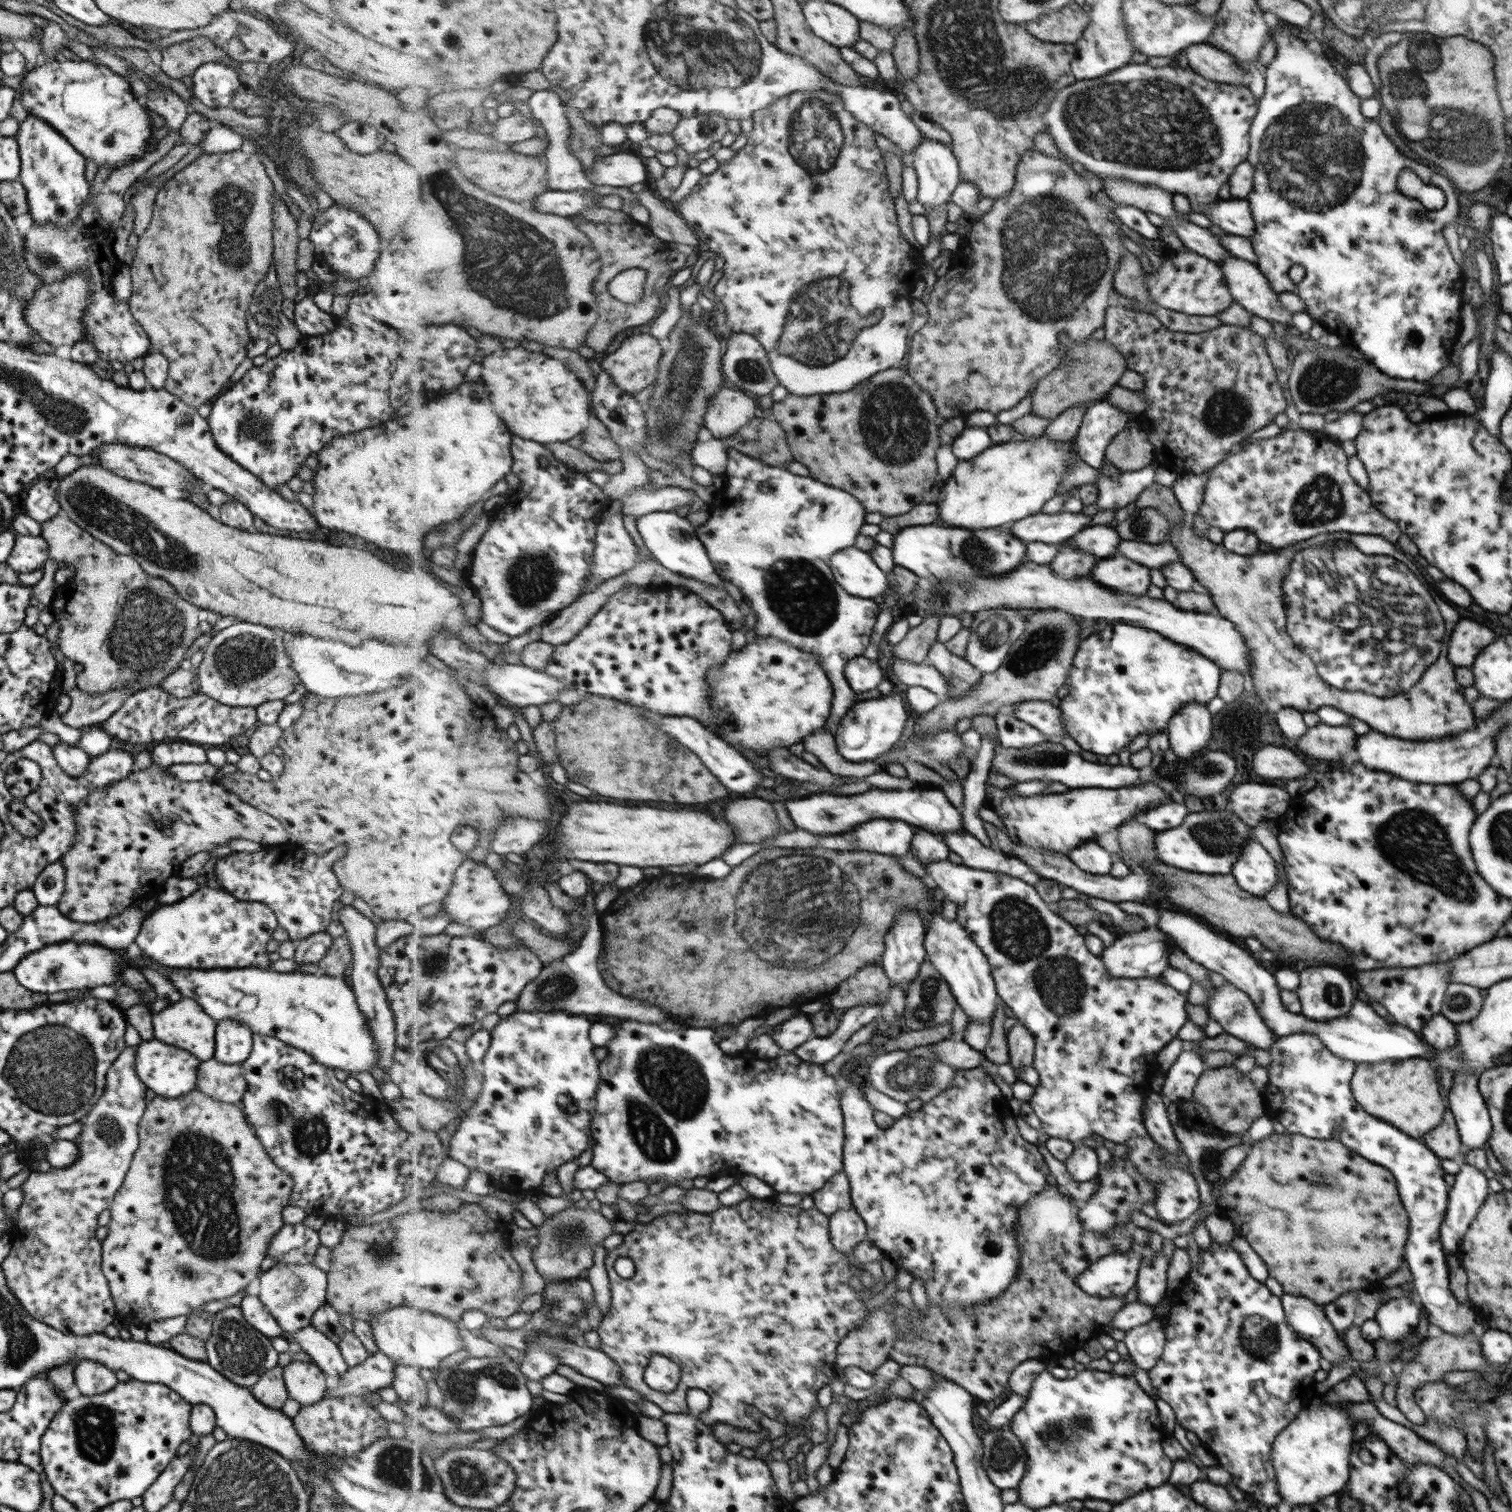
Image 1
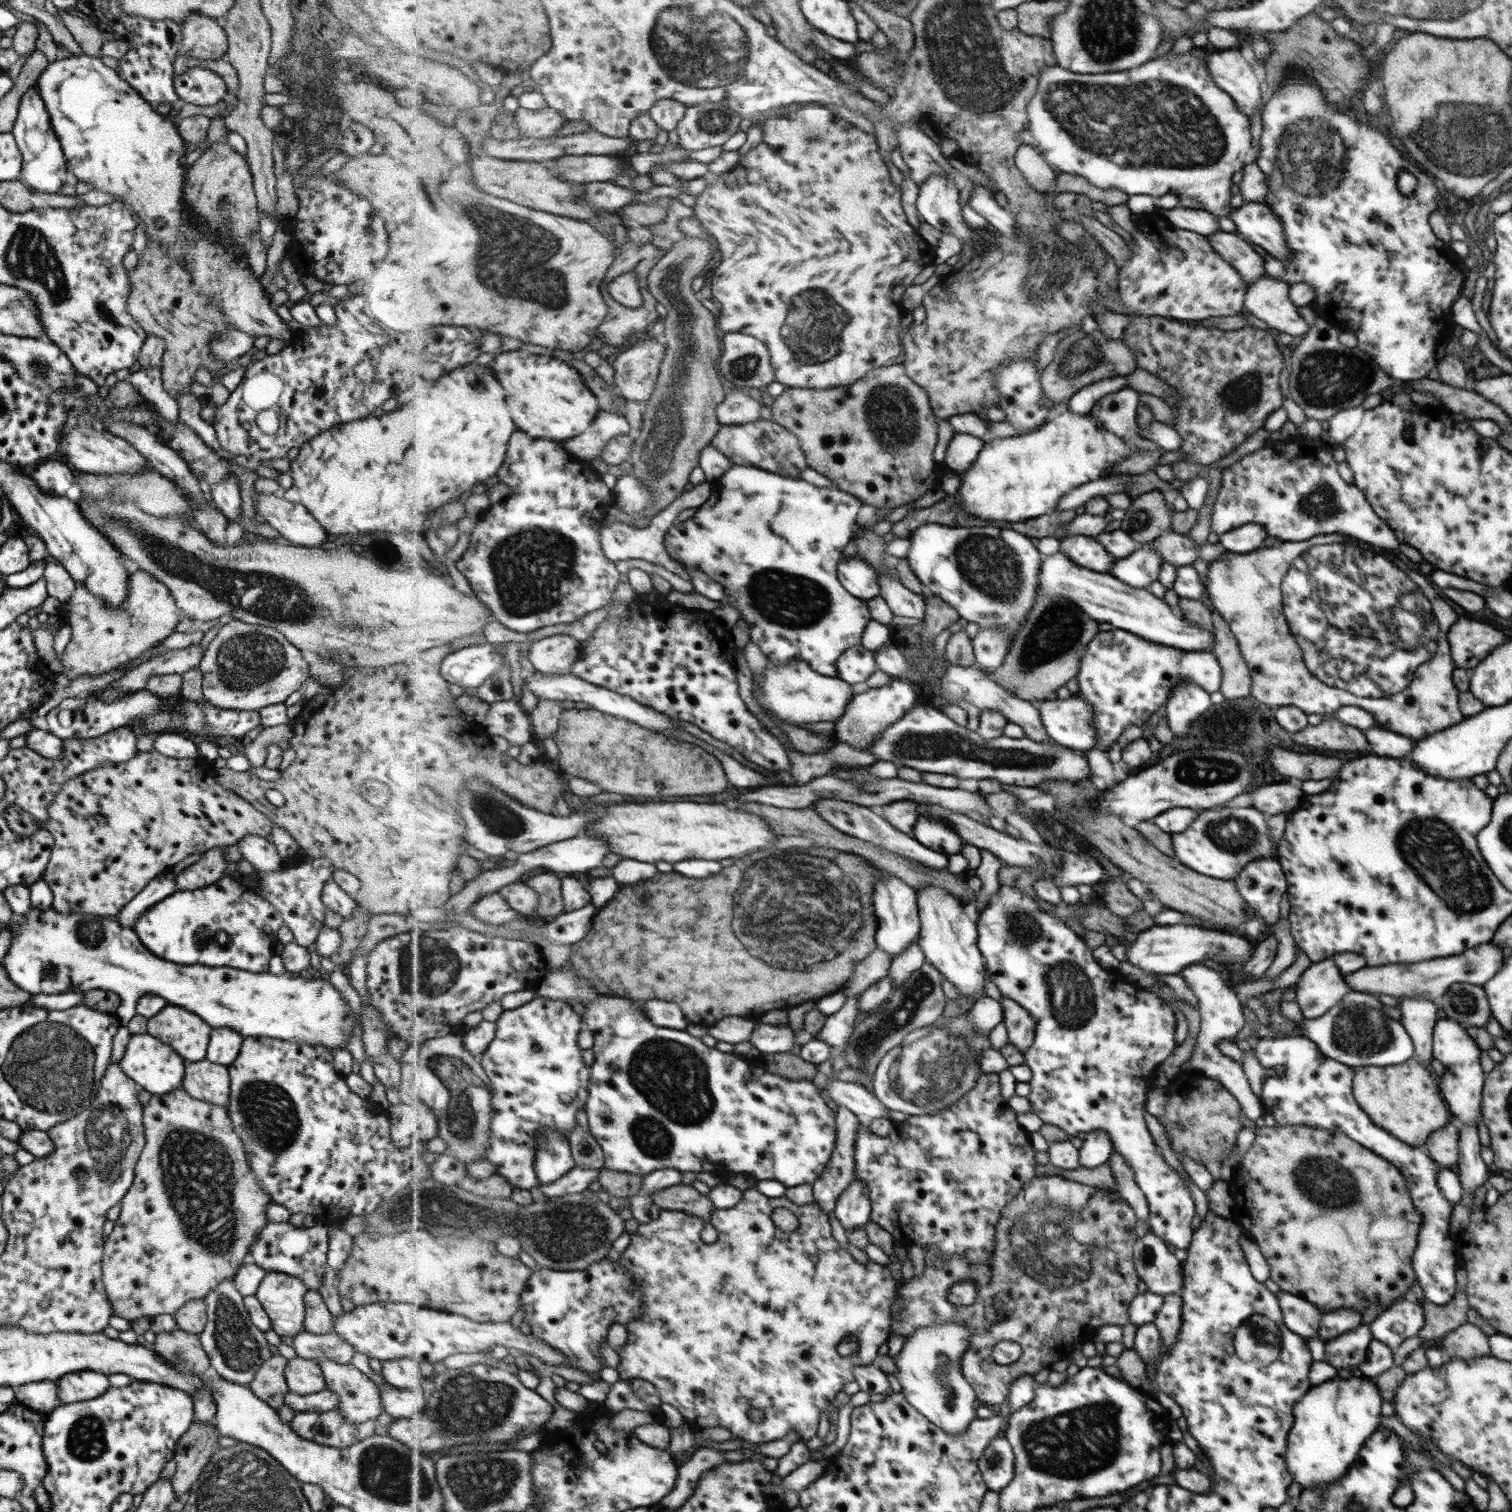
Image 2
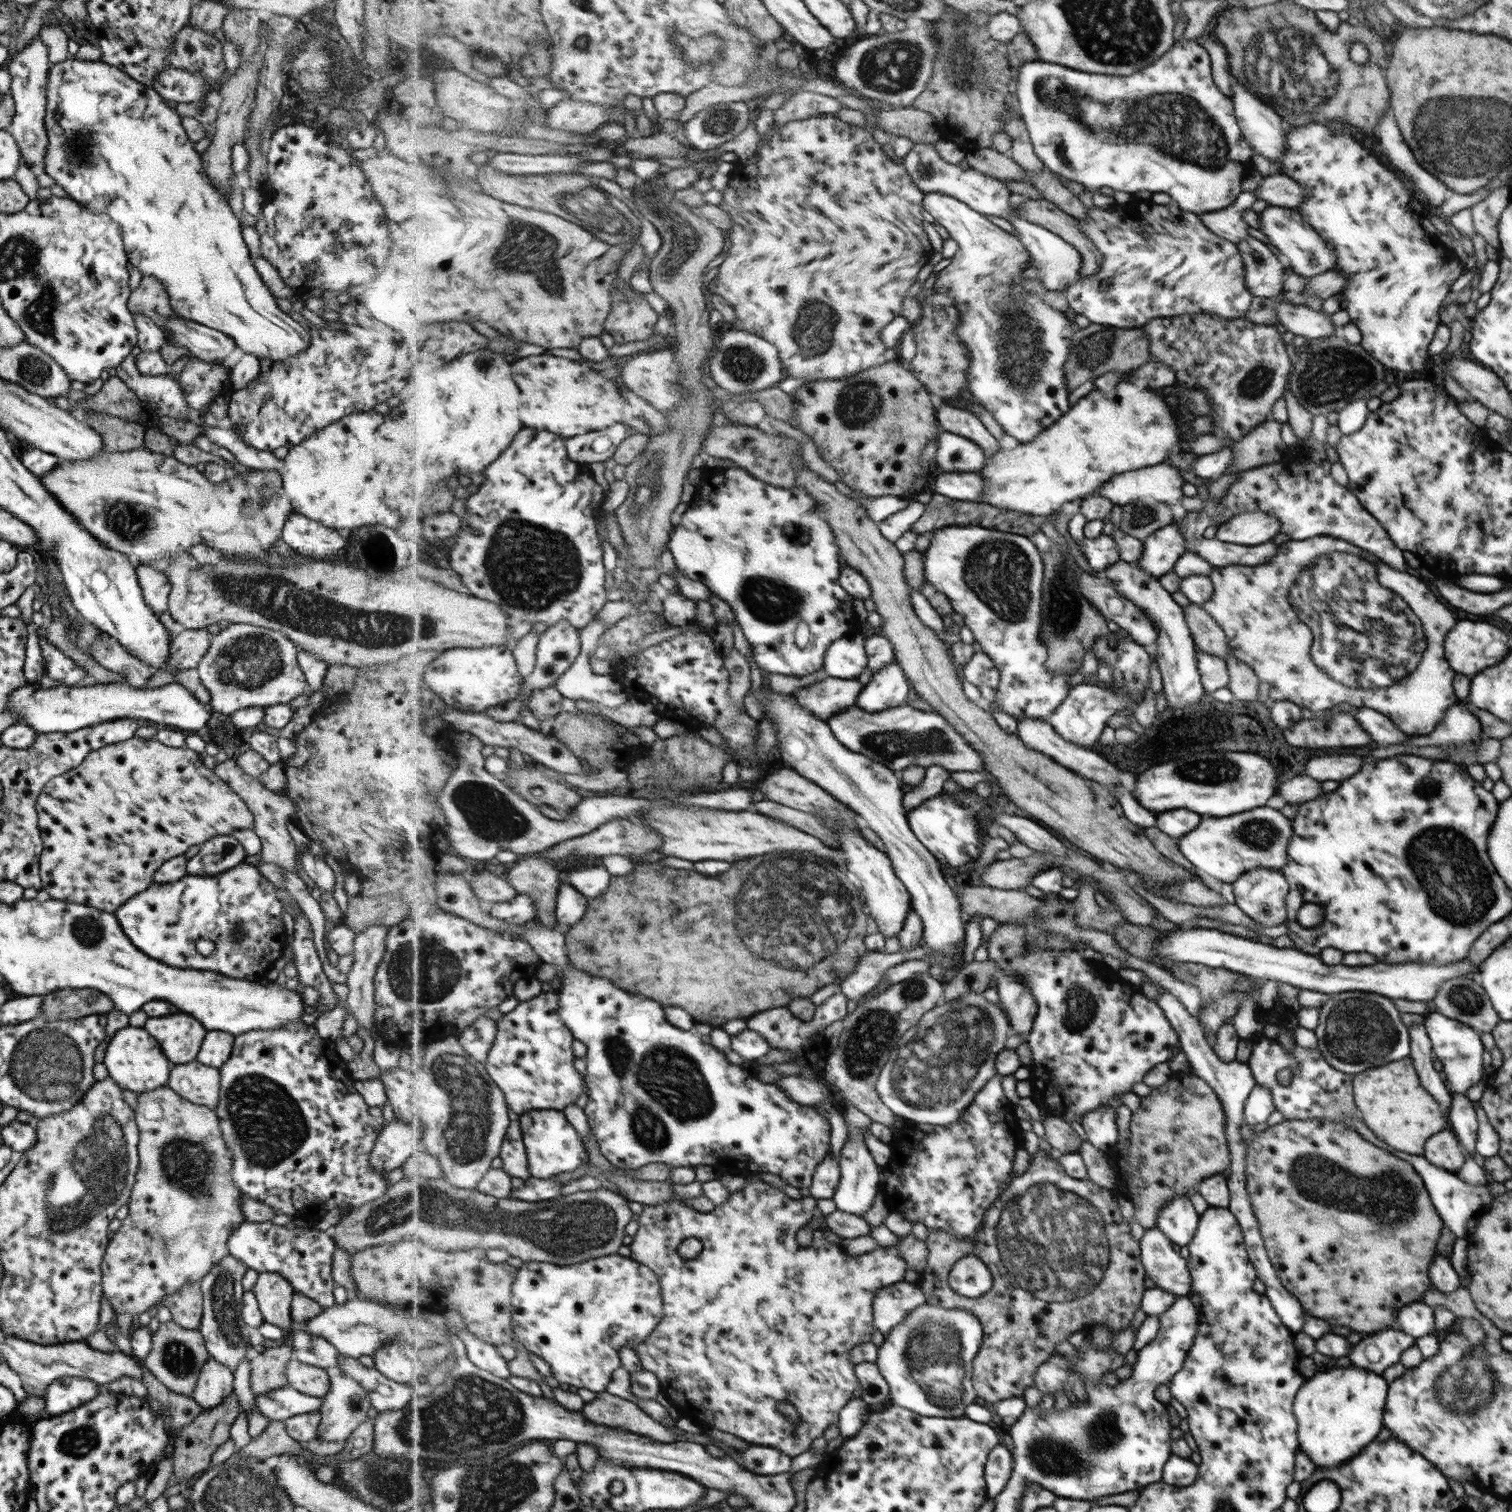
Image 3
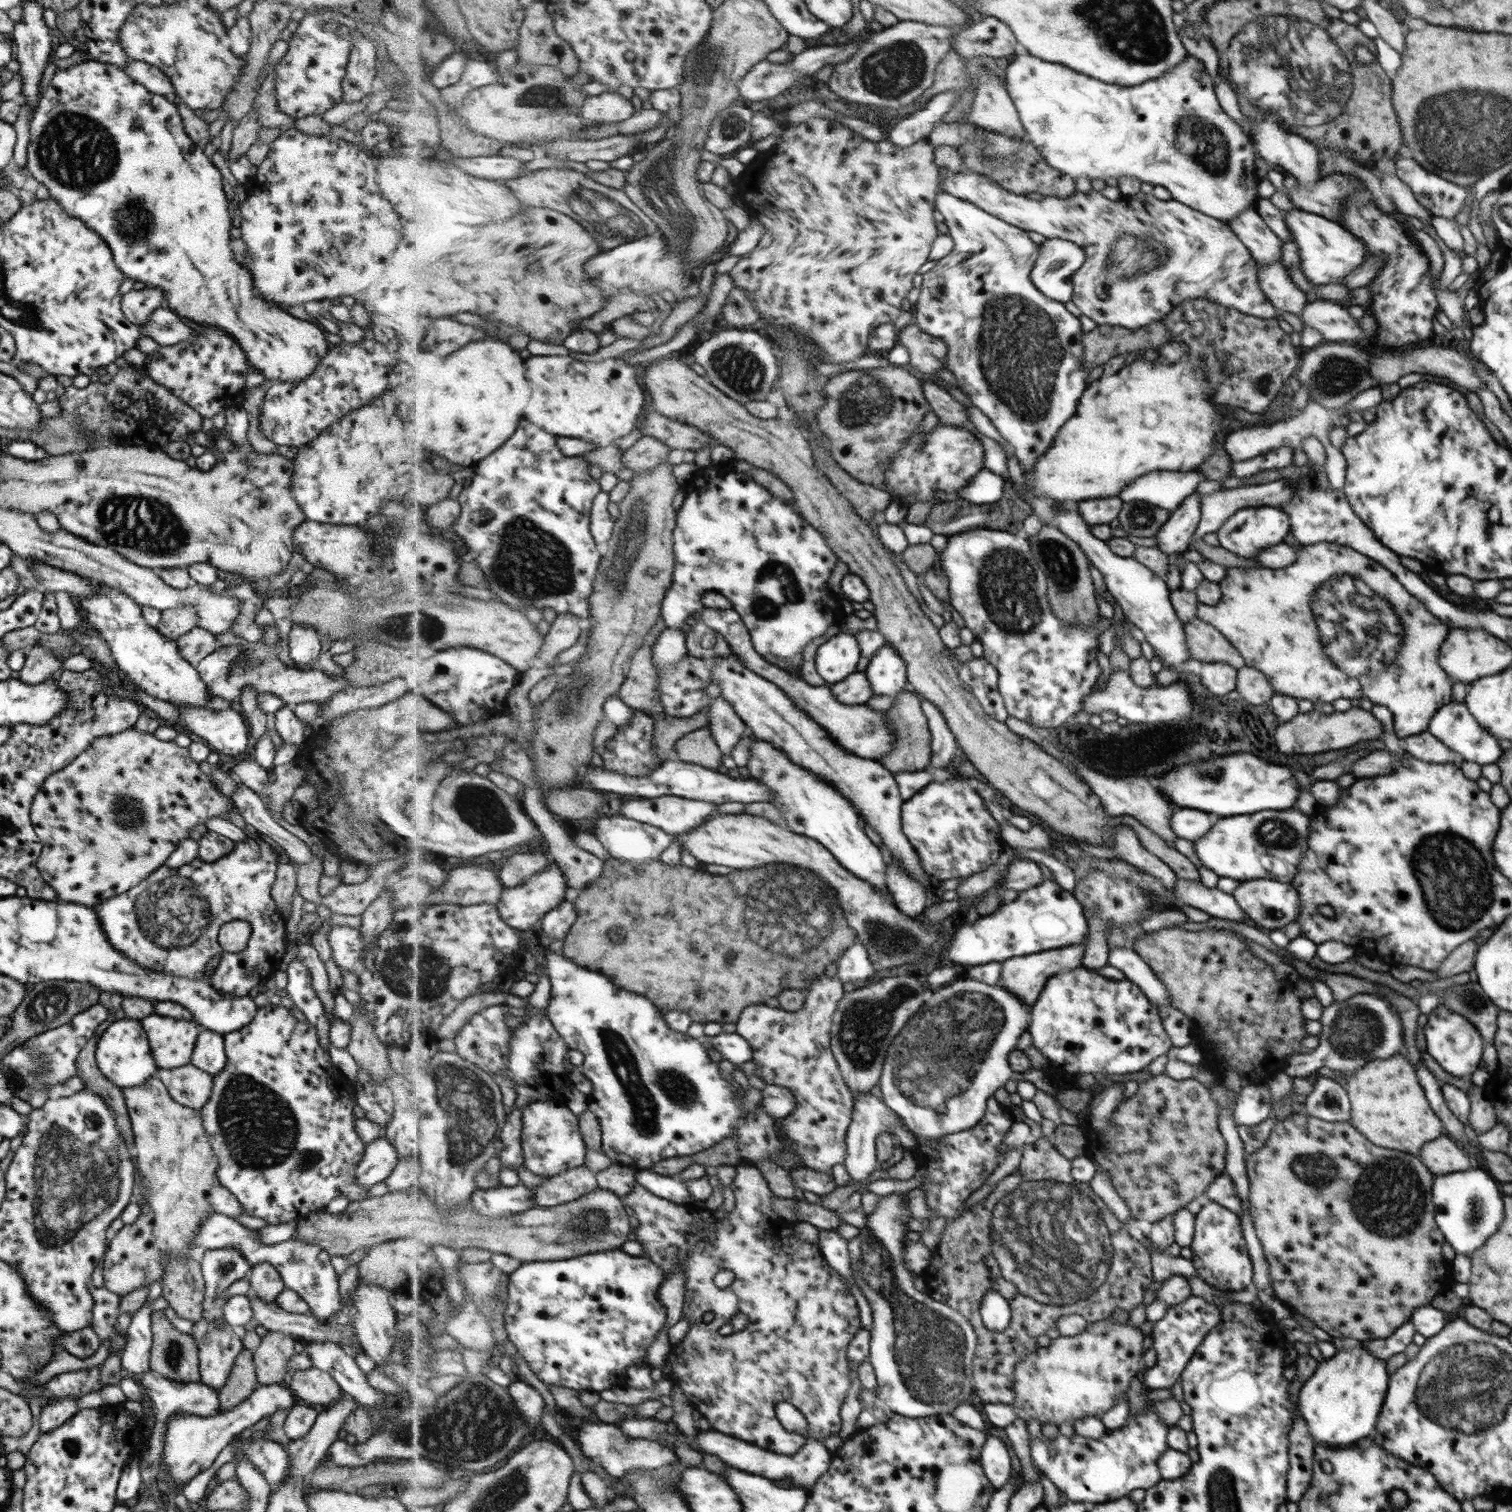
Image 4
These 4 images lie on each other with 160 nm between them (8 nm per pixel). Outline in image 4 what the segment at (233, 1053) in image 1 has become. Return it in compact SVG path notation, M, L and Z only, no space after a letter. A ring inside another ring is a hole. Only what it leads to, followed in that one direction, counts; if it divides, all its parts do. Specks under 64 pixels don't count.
M201 1029L196 1036L192 1053L190 1054L190 1063L212 1077L216 1075L225 1064L221 1033Z

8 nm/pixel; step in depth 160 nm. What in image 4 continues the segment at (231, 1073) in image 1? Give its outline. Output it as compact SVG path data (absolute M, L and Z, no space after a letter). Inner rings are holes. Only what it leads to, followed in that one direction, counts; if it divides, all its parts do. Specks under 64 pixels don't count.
M191 1063L177 1068L159 1069L155 1076L163 1083L169 1097L183 1107L199 1110L211 1096L212 1076Z

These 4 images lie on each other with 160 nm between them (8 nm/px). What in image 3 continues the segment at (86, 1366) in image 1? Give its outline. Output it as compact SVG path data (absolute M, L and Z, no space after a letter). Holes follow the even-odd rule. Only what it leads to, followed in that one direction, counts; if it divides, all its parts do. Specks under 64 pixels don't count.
M65 1376L46 1386L44 1412L57 1416L82 1405L97 1395L97 1383L80 1377Z

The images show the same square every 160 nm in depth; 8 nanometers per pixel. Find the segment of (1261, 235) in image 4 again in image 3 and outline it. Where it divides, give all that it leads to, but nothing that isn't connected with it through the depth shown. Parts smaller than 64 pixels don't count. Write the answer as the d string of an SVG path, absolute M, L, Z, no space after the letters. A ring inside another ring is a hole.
M1243 191L1238 200L1230 207L1225 207L1223 211L1207 212L1197 216L1201 223L1217 236L1231 242L1247 240L1247 228L1250 226L1241 220L1241 212L1251 209L1251 205L1256 201L1255 197L1253 191Z

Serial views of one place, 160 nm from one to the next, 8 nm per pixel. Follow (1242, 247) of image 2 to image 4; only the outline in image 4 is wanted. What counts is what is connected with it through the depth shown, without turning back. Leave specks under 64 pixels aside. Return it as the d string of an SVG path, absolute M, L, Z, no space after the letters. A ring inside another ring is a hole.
M1280 261L1257 266L1259 288L1266 294L1270 303L1282 312L1299 317L1308 301L1305 294L1291 282Z

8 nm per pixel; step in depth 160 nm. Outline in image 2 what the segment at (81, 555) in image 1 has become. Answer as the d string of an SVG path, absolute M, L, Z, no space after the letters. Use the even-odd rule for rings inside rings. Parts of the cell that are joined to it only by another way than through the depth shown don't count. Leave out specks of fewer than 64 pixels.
M139 569L128 574L127 594L116 608L108 608L100 596L91 594L80 582L75 582L73 594L61 604L60 608L57 616L71 629L69 642L58 656L63 667L62 673L69 681L75 678L97 678L115 669L129 668L139 656L151 652L169 634L175 634L175 624L181 616L181 611L175 606L167 587L148 572Z

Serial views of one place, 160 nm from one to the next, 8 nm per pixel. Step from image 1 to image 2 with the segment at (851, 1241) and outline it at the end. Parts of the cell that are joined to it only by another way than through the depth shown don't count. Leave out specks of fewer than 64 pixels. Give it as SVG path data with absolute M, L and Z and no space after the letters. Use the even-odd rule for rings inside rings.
M856 1178L838 1198L833 1213L835 1218L841 1222L846 1233L865 1228L866 1224L871 1221L872 1200L868 1188L867 1183Z

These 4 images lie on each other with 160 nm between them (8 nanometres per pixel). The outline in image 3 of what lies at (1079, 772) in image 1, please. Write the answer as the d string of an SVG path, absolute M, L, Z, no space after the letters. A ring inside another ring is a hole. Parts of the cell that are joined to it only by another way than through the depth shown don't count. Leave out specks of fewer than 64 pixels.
M853 705L847 710L834 714L829 718L828 723L835 736L847 748L870 757L895 772L900 773L908 769L911 764L919 764L926 768L926 777L912 791L906 793L904 803L909 813L928 798L943 793L943 786L951 778L951 773L959 771L981 773L987 768L983 755L937 712L903 705L872 713L859 705Z

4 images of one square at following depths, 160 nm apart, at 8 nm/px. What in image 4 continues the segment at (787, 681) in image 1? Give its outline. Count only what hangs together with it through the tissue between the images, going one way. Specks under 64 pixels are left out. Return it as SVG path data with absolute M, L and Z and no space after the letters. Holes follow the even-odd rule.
M857 671L835 685L828 684L841 704L866 705L875 695L865 672Z

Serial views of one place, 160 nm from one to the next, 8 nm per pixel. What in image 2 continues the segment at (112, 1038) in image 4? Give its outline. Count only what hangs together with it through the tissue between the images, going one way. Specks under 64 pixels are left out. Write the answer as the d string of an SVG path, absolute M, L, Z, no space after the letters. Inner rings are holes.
M147 1033L130 1034L123 1056L117 1063L127 1078L143 1090L150 1092L151 1095L167 1094L167 1092L179 1089L186 1064L184 1058L171 1047Z

